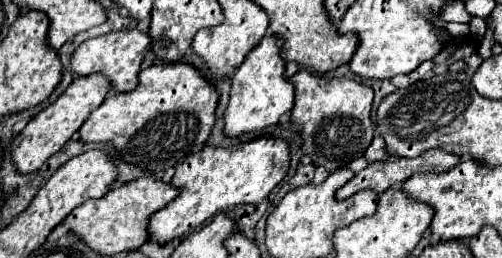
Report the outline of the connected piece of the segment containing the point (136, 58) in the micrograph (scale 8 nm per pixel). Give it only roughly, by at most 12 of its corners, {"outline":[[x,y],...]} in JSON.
{"outline":[[139,29],[87,39],[71,73],[101,73],[115,93],[133,91],[149,35]]}

